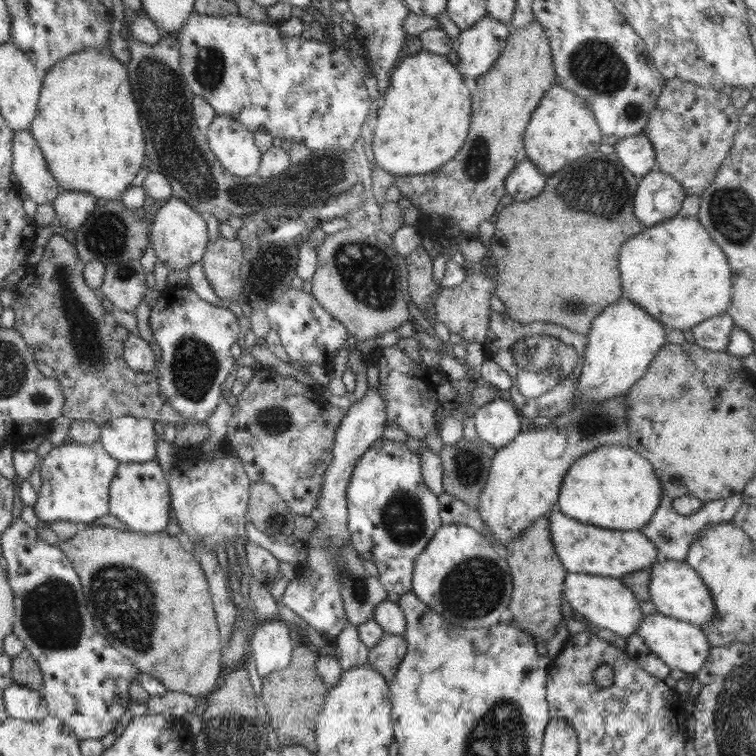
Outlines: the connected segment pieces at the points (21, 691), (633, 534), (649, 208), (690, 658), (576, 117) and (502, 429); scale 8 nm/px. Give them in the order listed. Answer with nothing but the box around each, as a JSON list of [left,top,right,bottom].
[[3,684,48,721],[549,510,661,579],[634,170,685,227],[636,613,713,674],[523,83,602,177],[473,394,526,451]]

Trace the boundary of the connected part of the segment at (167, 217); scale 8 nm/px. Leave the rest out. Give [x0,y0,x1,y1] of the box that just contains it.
[149,196,210,270]

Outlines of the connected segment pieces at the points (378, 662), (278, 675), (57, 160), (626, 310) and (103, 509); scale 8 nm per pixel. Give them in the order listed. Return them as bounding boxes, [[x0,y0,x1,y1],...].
[[367,633,407,684],[261,645,328,754],[29,49,145,202],[573,298,666,407],[33,441,119,525]]

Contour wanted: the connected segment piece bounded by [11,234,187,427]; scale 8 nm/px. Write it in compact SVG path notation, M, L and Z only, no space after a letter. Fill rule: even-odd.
M53 234L44 245L42 260L42 266L28 267L24 278L12 288L14 298L11 308L15 312L14 329L32 349L33 357L48 364L55 372L54 377L59 380L61 393L65 398L62 415L74 420L91 420L99 425L126 415L153 421L162 420L175 427L183 426L187 419L171 407L154 372L139 373L128 368L125 363L123 344L130 332L102 307L99 292L86 286L83 277L85 262L78 256L74 243L68 242L60 234Z

